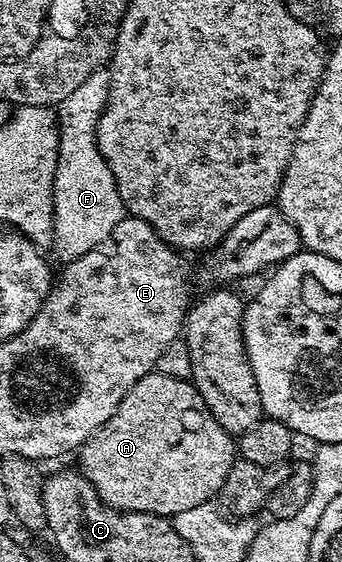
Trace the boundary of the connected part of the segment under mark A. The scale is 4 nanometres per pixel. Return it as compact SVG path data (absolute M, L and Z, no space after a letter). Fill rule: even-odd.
M152 372L145 375L141 380L137 380L137 384L133 384L133 388L129 388L129 392L121 400L117 412L113 412L111 419L92 438L83 443L77 457L79 457L80 464L78 463L78 465L81 467L82 474L95 485L99 495L113 508L173 516L177 512L185 512L189 508L197 508L199 504L212 501L222 491L231 471L231 465L237 460L237 442L213 416L213 412L208 408L207 401L203 398L203 394L194 381Z

